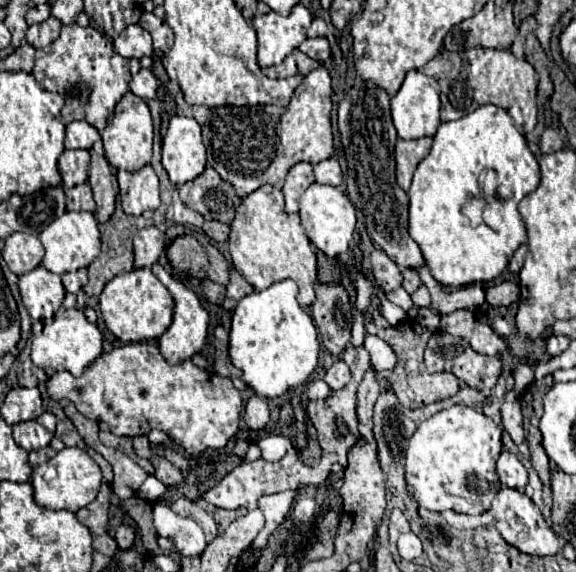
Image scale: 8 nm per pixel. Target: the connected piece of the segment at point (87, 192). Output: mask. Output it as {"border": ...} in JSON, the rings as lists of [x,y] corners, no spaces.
{"border":[[[87,182],[65,190],[65,196],[67,196],[67,210],[95,212],[95,200],[93,200],[93,194],[91,194],[91,186]]]}

